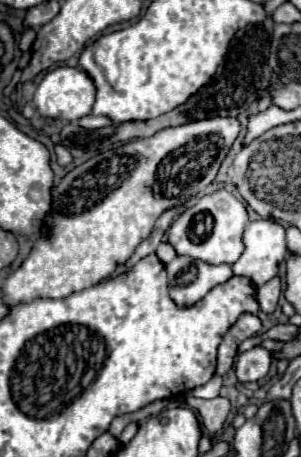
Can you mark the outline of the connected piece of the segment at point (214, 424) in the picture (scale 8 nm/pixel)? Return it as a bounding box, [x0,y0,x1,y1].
[186,395,230,433]

